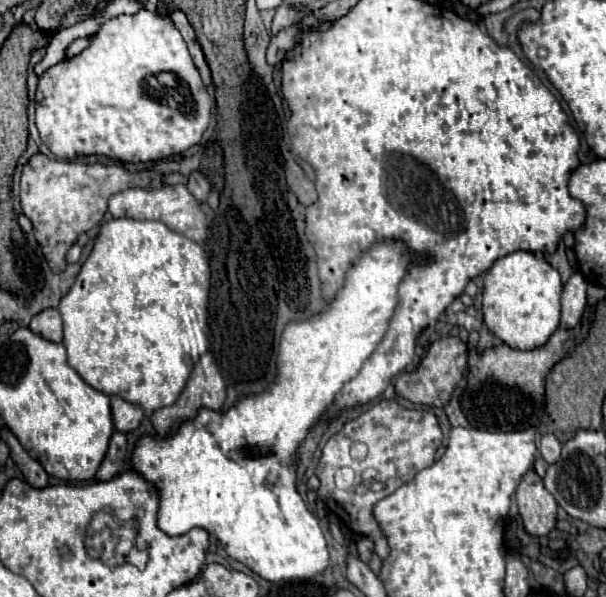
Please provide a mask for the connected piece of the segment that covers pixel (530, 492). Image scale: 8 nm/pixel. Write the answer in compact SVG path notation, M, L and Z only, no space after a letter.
M534 468L520 478L516 502L524 520L524 528L530 534L546 536L556 526L556 500L544 488L542 478L534 472Z

